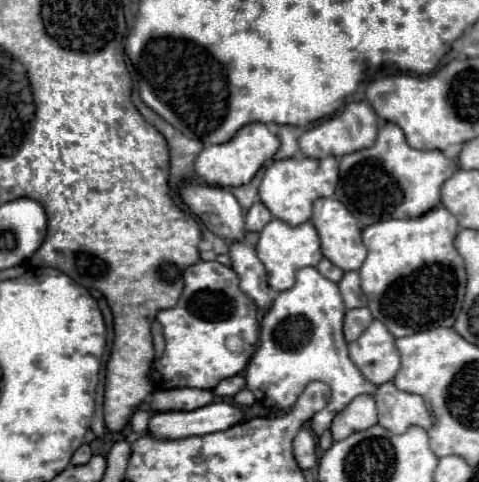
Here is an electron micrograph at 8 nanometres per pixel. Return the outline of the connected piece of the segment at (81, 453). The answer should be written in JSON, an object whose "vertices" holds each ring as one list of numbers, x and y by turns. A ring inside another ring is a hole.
{"vertices":[[84,443,82,447,78,447,78,451,72,455,72,465,84,465,84,463,88,463,90,461,90,457,92,457,92,449,90,449,90,445,88,443]]}

